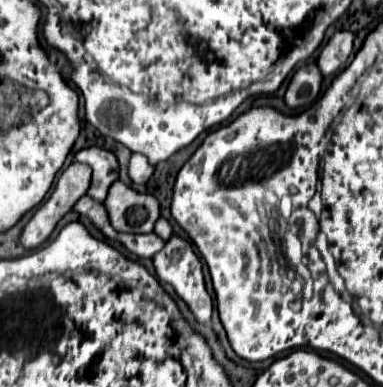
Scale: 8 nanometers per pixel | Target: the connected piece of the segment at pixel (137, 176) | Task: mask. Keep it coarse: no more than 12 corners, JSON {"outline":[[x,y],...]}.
{"outline":[[132,153],[128,177],[136,185],[144,185],[154,167],[142,153]]}

